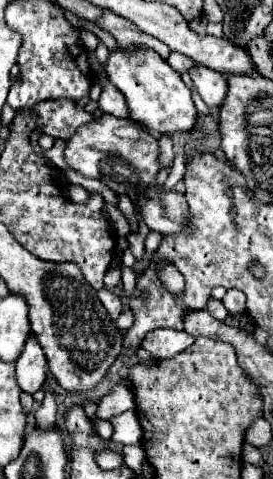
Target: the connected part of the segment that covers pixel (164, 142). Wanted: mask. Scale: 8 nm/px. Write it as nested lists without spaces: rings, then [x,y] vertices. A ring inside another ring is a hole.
[[[169,136],[159,138],[159,154],[161,154],[159,162],[161,162],[161,166],[163,166],[163,168],[173,164],[173,156],[175,156],[175,154],[173,154],[173,148],[171,148],[171,138],[169,138]]]

